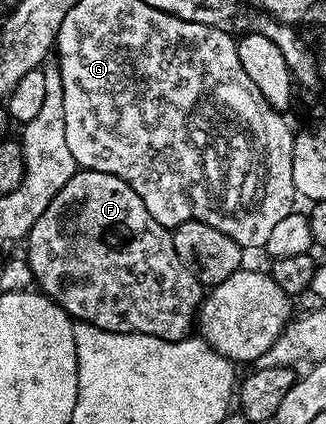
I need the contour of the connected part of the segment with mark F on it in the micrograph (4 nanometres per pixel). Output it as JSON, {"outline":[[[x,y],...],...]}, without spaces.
{"outline":[[[78,169],[77,173],[71,176],[71,180],[67,180],[67,184],[63,184],[63,188],[59,188],[55,200],[51,200],[51,204],[47,204],[47,212],[43,212],[43,216],[39,216],[39,220],[35,220],[35,224],[29,230],[27,245],[29,245],[29,254],[27,253],[29,273],[32,281],[34,283],[37,281],[36,289],[53,302],[58,302],[68,312],[69,317],[77,322],[89,322],[95,328],[103,328],[107,332],[146,334],[168,342],[182,342],[183,339],[194,333],[203,301],[201,282],[195,280],[195,276],[191,276],[191,272],[187,272],[187,268],[183,268],[178,254],[175,253],[170,227],[159,224],[159,220],[155,220],[155,216],[151,216],[151,212],[147,212],[143,200],[139,200],[139,196],[135,196],[135,188],[131,188],[131,184],[119,180],[119,176],[111,176],[107,172]]]}

